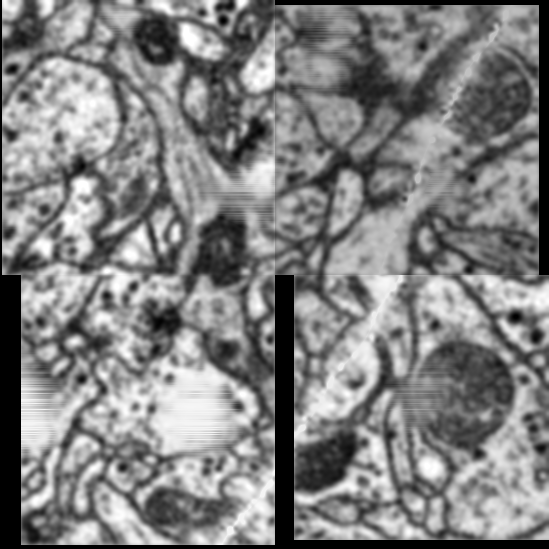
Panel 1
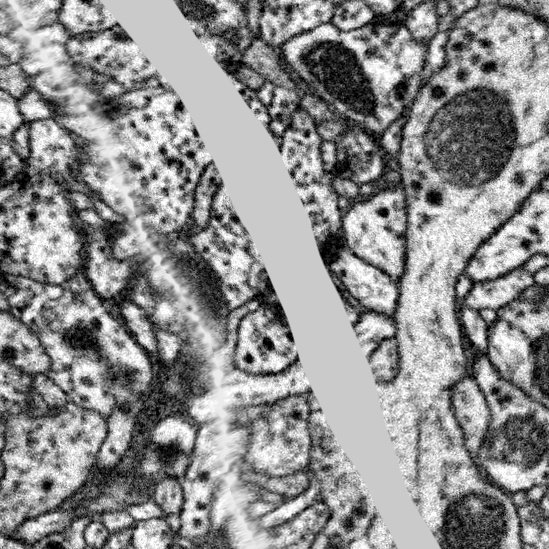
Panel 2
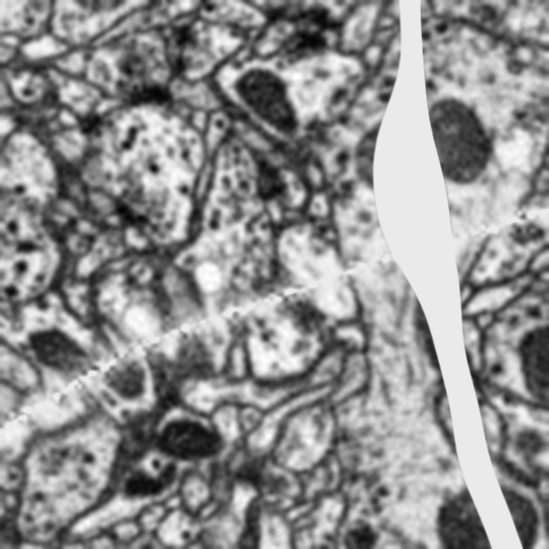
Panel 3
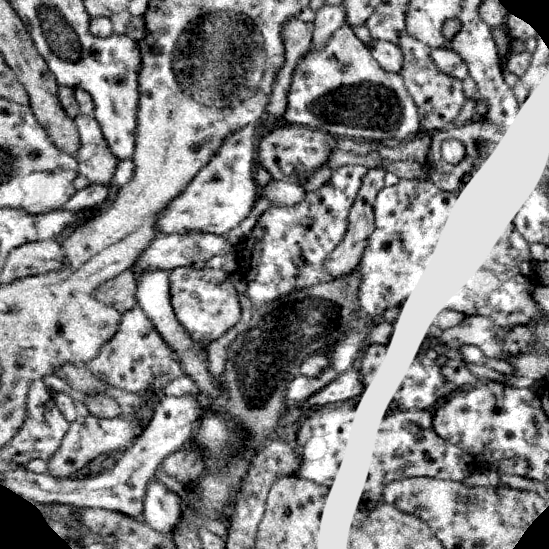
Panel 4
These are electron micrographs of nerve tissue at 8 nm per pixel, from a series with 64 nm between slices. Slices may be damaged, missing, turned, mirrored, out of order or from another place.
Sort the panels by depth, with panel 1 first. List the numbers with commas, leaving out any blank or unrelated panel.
1, 4, 2, 3

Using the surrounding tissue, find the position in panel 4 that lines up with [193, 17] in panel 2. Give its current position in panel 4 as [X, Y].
[541, 189]

